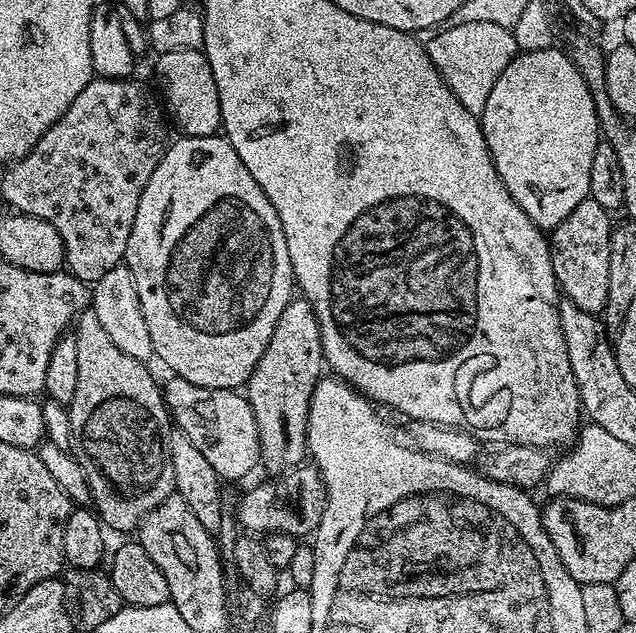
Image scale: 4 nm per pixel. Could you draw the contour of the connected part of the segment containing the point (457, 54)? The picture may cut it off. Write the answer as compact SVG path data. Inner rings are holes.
M490 22L464 23L463 26L452 27L451 30L434 31L427 40L429 57L439 70L439 74L447 82L451 94L471 110L471 114L480 117L483 106L487 106L487 98L491 95L491 86L499 79L499 74L507 70L507 66L517 57L519 45L508 28Z

